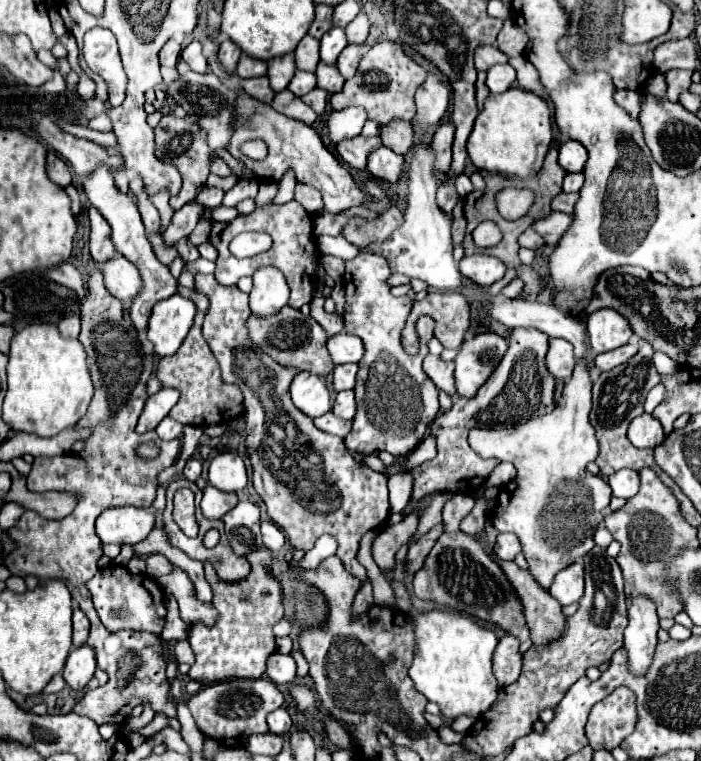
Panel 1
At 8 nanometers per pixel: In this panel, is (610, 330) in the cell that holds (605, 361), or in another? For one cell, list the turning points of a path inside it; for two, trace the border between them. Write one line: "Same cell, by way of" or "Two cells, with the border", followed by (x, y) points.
Two cells, with the border (595, 355), (615, 350), (616, 348), (620, 348), (620, 346), (625, 346), (626, 344), (629, 344), (629, 341), (633, 339)

